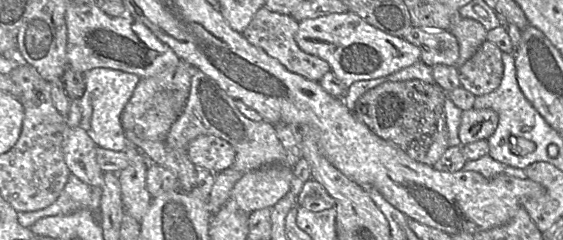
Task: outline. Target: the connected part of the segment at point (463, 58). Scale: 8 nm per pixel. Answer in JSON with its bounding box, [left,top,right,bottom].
[449,18,488,69]

